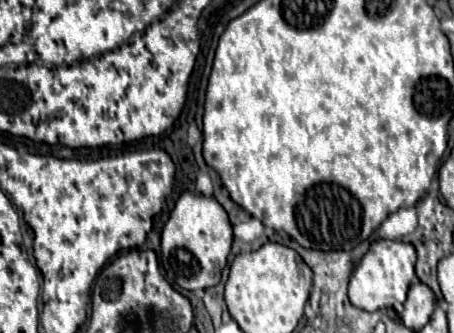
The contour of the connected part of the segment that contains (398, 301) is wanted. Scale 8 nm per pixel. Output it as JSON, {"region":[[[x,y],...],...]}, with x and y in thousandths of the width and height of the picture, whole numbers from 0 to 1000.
{"region":[[[833,721],[824,739],[815,739],[815,751],[802,763],[771,829],[771,907],[806,937],[824,937],[837,925],[868,925],[872,937],[885,937],[899,859],[912,835],[912,793],[916,751],[907,733],[885,721]]]}

